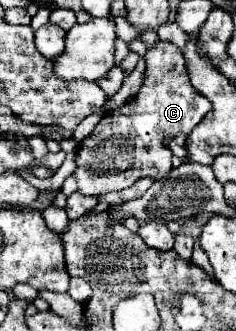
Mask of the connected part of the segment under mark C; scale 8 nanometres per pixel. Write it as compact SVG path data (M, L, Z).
M158 41L156 47L152 47L146 53L146 73L140 91L136 93L136 99L132 99L128 105L106 113L96 129L80 143L78 155L76 155L76 183L78 183L78 193L82 195L92 195L100 197L112 191L126 189L134 185L140 177L152 177L152 179L162 179L168 175L172 169L172 153L162 145L162 139L174 137L174 135L190 135L190 131L204 119L204 115L210 111L210 101L204 95L198 95L194 91L188 71L186 71L186 61L180 49L176 49L168 41Z

